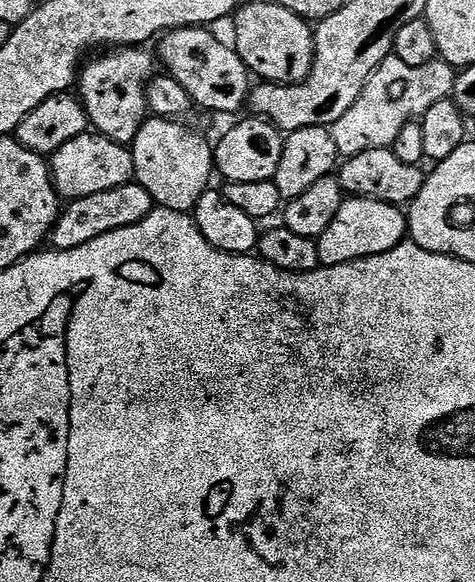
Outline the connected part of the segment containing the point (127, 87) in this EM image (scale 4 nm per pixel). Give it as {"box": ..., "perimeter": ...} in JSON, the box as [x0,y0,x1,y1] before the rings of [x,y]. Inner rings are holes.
{"box":[79,47,155,146],"perimeter":[[[121,47],[118,48],[116,51],[106,52],[109,53],[106,55],[106,57],[94,56],[92,58],[92,60],[94,59],[94,61],[91,62],[92,60],[90,60],[88,64],[86,64],[84,68],[80,70],[79,73],[79,90],[81,89],[81,93],[79,92],[79,100],[81,104],[85,107],[85,114],[89,117],[90,126],[92,126],[92,128],[96,130],[96,132],[103,134],[104,137],[106,137],[107,139],[111,139],[112,141],[114,141],[115,143],[119,143],[120,145],[132,146],[135,135],[139,131],[139,127],[143,124],[143,122],[145,122],[145,120],[147,120],[147,114],[149,113],[149,104],[147,103],[147,99],[145,98],[145,91],[155,73],[155,70],[153,70],[153,61],[155,65],[155,57],[154,54],[152,57],[151,54],[144,53],[145,51],[146,50],[141,47]]]}

